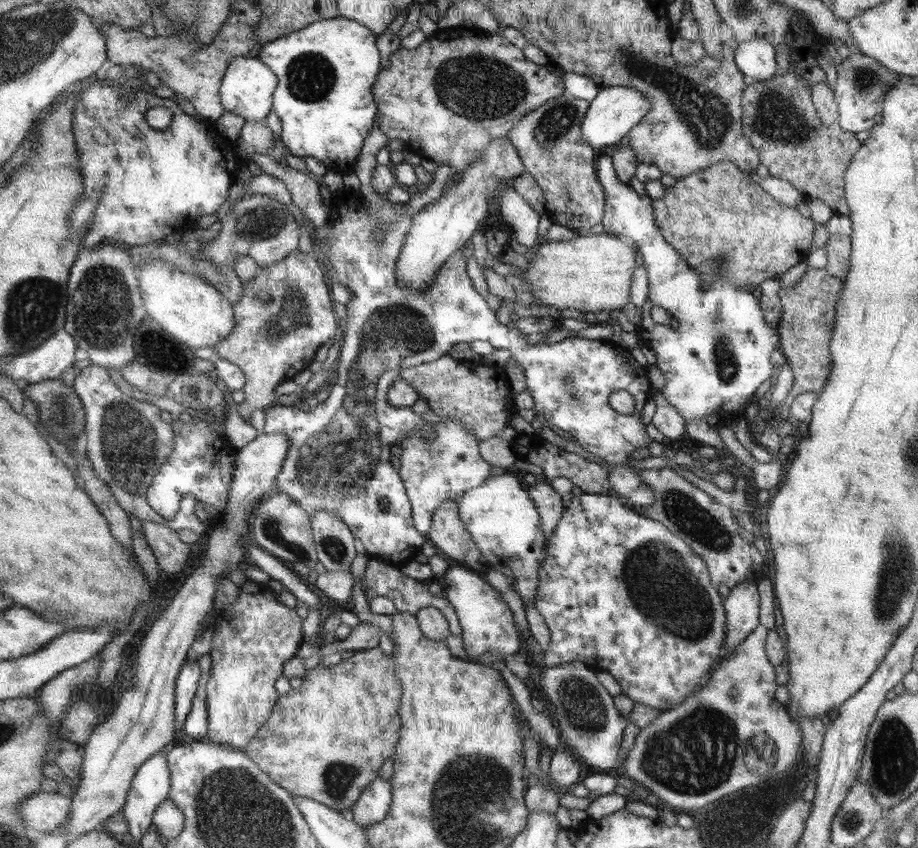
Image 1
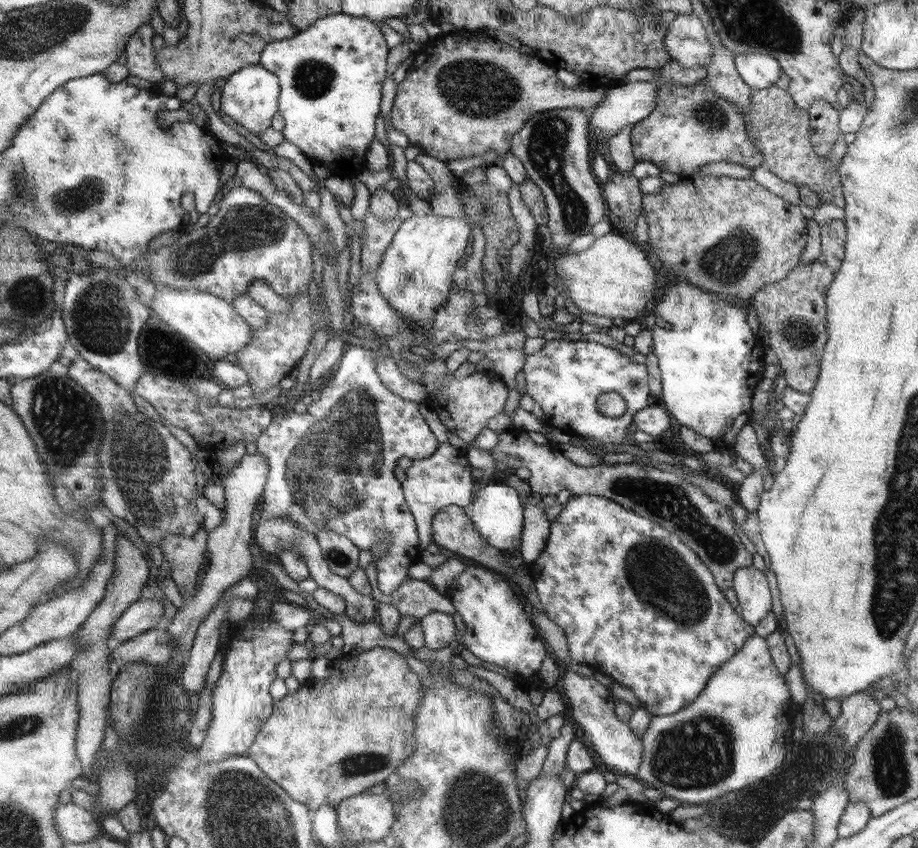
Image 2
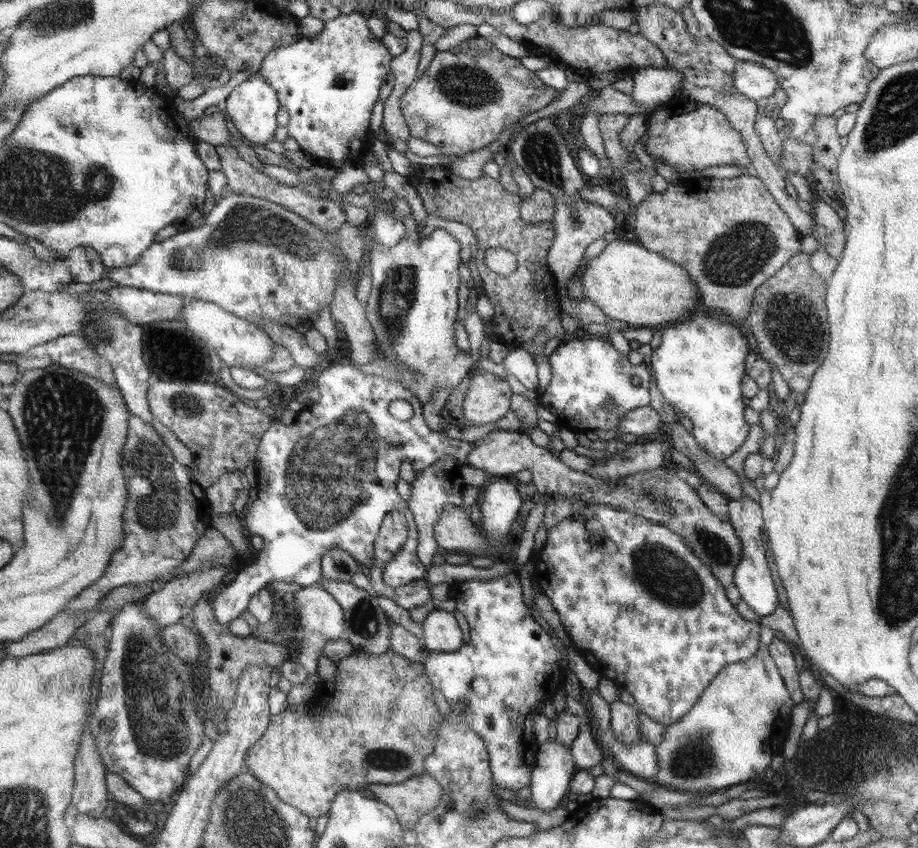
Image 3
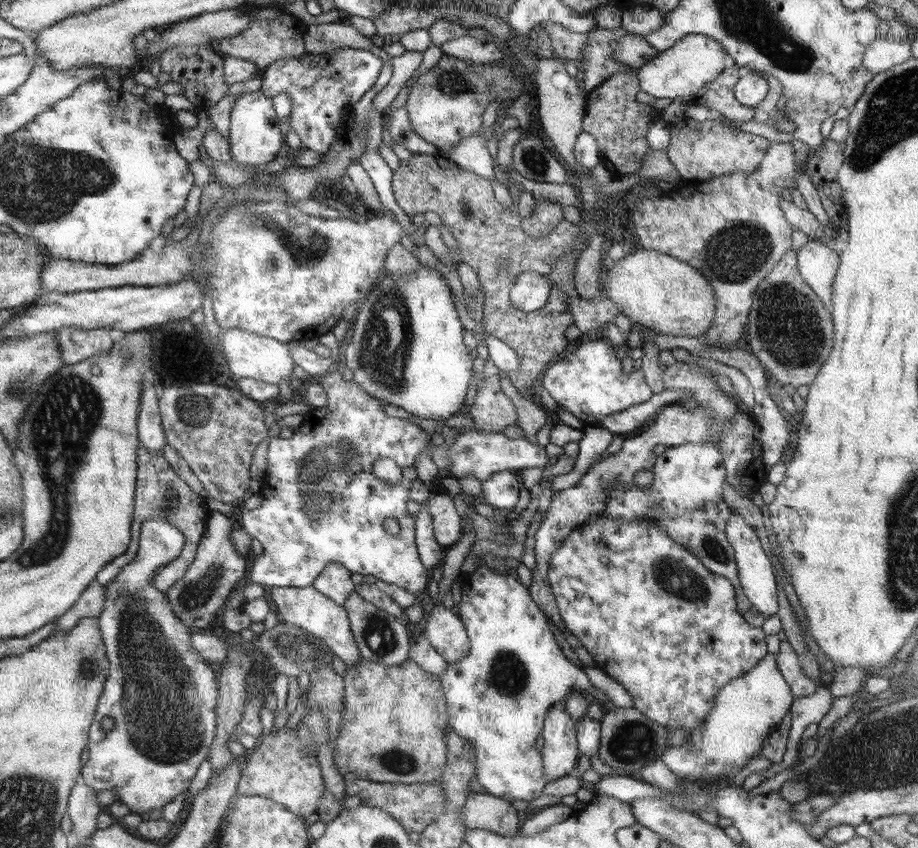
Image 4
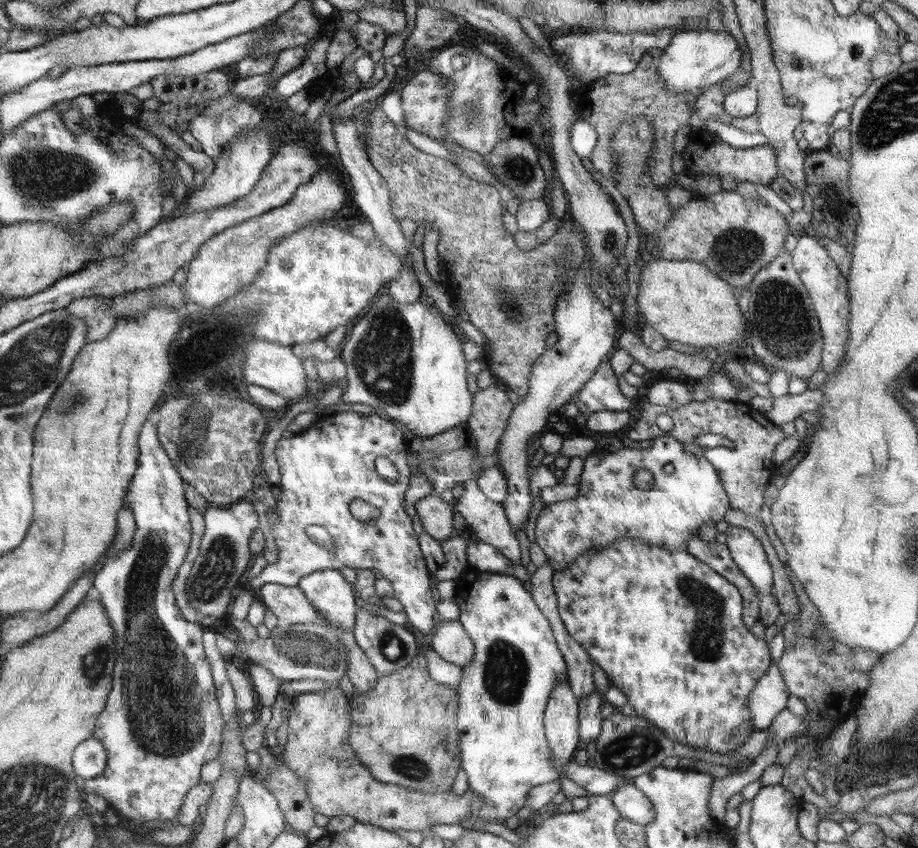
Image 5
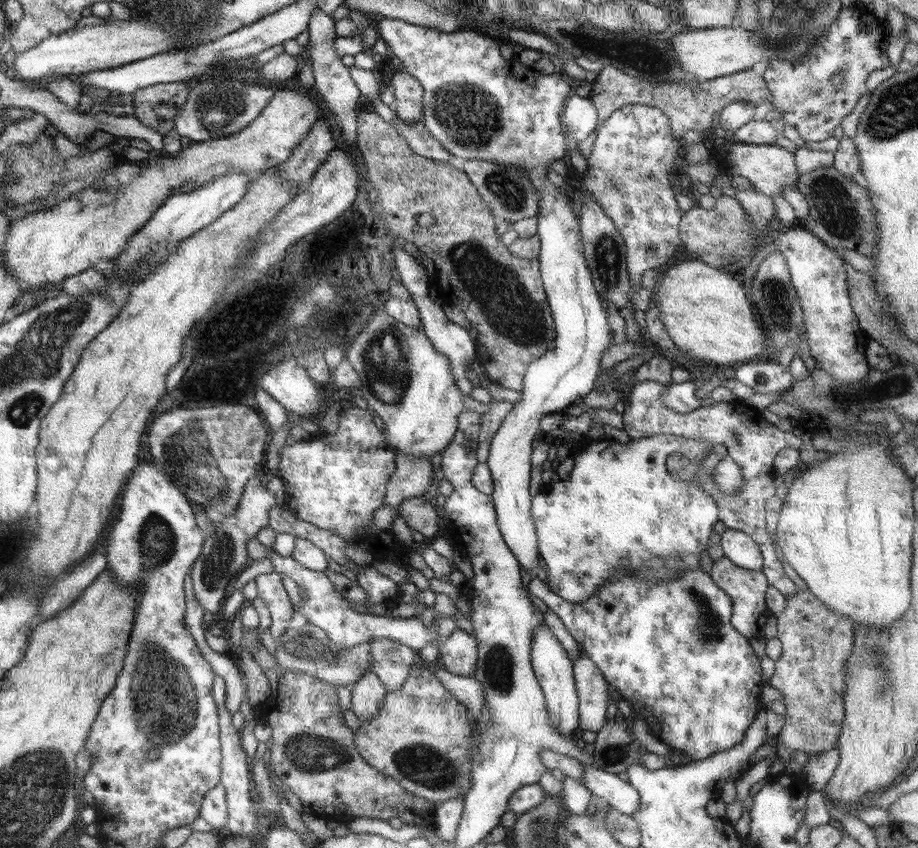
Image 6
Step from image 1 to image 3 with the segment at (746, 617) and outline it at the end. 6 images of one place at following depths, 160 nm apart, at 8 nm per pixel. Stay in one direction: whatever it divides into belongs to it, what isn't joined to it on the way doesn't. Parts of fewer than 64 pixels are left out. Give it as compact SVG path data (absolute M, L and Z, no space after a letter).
M744 496L740 500L728 502L727 517L730 518L730 523L732 523L732 527L742 545L740 562L736 565L733 576L741 600L744 600L760 617L772 614L778 607L779 601L778 592L776 592L776 586L766 561L764 542L760 535L763 526L763 509L760 504L754 502L748 496Z

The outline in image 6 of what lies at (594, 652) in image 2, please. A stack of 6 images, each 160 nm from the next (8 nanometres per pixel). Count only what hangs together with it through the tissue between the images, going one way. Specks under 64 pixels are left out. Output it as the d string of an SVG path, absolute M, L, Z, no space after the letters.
M700 566L699 568L687 568L685 572L677 574L678 578L673 576L672 580L660 582L660 584L640 582L628 570L620 570L620 574L618 576L616 574L618 574L617 568L613 570L611 578L607 578L603 582L603 586L601 586L600 591L596 591L596 595L592 595L592 598L588 599L588 601L578 605L568 603L568 601L564 601L560 596L554 595L551 588L544 581L538 579L537 576L533 576L527 590L535 597L538 597L548 609L552 609L560 617L568 632L579 642L581 648L589 654L589 657L596 663L596 666L599 667L614 690L629 702L633 714L647 720L650 726L649 732L656 739L687 754L692 761L702 760L712 756L714 753L730 750L730 748L742 742L744 734L748 732L749 726L755 721L756 715L762 709L760 698L764 681L761 675L760 659L754 654L748 642L749 639L742 636L730 622L732 614L732 601L730 601L730 597L713 581L711 575L703 571Z

